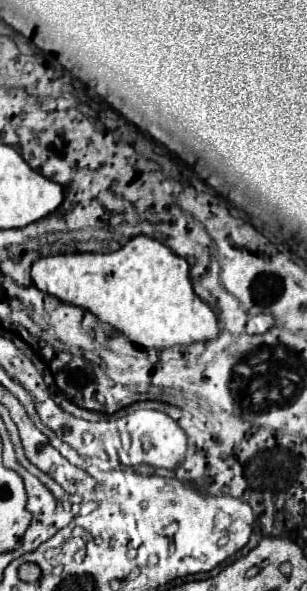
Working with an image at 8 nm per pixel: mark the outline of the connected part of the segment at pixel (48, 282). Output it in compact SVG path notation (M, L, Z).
M133 237L113 253L41 257L31 267L31 279L39 291L91 311L141 347L165 349L219 335L215 313L193 291L187 261L153 237Z

